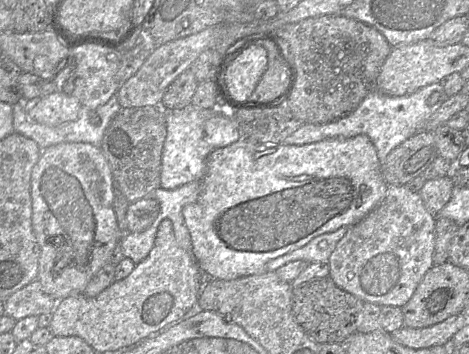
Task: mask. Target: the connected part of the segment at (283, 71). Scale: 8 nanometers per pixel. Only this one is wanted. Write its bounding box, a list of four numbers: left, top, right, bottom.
[249,40,288,101]

